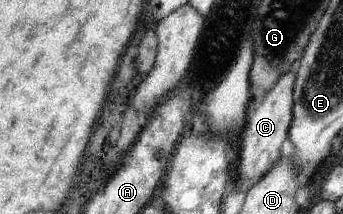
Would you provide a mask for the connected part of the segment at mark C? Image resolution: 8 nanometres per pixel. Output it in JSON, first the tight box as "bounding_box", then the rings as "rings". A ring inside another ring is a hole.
{"bounding_box":[238,68,295,190],"rings":[[[293,68],[278,77],[274,87],[266,91],[266,95],[259,98],[259,102],[253,103],[245,113],[245,122],[240,131],[240,151],[238,155],[238,179],[246,181],[243,190],[256,185],[264,173],[280,159],[281,153],[286,150],[287,131],[291,122],[292,85],[294,85],[295,72]]]}

